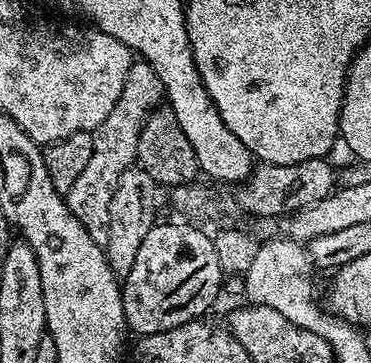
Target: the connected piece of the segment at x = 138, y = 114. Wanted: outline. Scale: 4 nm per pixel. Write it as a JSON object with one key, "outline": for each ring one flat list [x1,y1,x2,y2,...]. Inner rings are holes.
{"outline":[[142,60,132,61,129,76,125,76,125,88,121,88,121,96,117,104,113,104,113,112,109,112,109,116,105,116,103,123,93,132,93,157,90,158,89,165,85,167,85,172,81,172,81,176,73,183,73,188,69,188,65,201,73,212,73,216,81,222,98,246,106,247,109,240,109,204,113,200,113,192,119,187,121,176,126,170,136,165,137,140,141,136,141,128,152,110,156,109,164,98,163,85,157,72,153,72,151,65]]}

